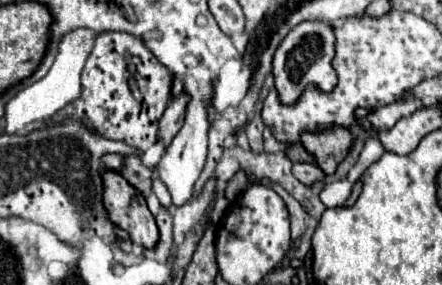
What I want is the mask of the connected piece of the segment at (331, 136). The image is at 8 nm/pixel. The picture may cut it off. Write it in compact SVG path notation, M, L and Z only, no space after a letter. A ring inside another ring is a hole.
M331 126L329 130L315 130L301 134L299 142L315 156L315 164L325 172L333 174L337 164L351 152L355 134L345 126Z

